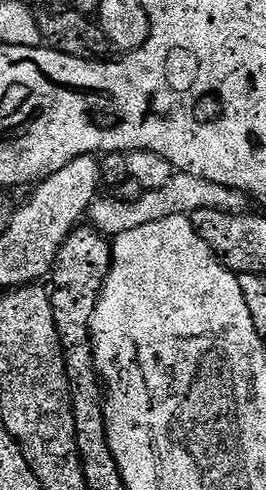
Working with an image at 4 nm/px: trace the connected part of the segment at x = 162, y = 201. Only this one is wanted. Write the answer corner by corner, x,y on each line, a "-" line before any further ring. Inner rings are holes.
173,173
172,179
160,190
149,190
139,195
137,202
127,206
116,198
104,198
93,202
90,211
91,225
105,236
115,236
134,226
141,226
154,220
162,220
170,216
183,214
191,216
199,210
217,210
223,214
243,214
249,209
250,199
240,190
231,190
222,184
214,184
210,180
202,180
198,176
-
104,198
104,199
103,199

